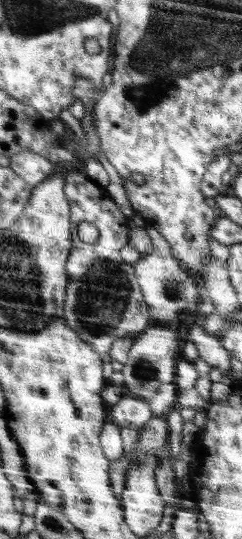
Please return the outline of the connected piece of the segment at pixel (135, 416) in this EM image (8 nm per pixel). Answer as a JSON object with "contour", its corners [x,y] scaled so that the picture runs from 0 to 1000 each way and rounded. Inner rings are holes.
{"contour":[[[500,729],[496,742],[467,751],[455,768],[455,781],[496,796],[591,794],[628,776],[632,766],[612,744],[533,729]]]}

